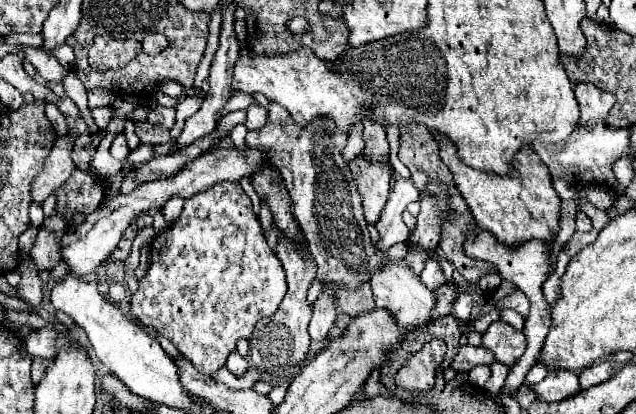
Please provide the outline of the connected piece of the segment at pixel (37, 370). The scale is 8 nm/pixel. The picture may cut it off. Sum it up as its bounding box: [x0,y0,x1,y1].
[32,358,53,386]

